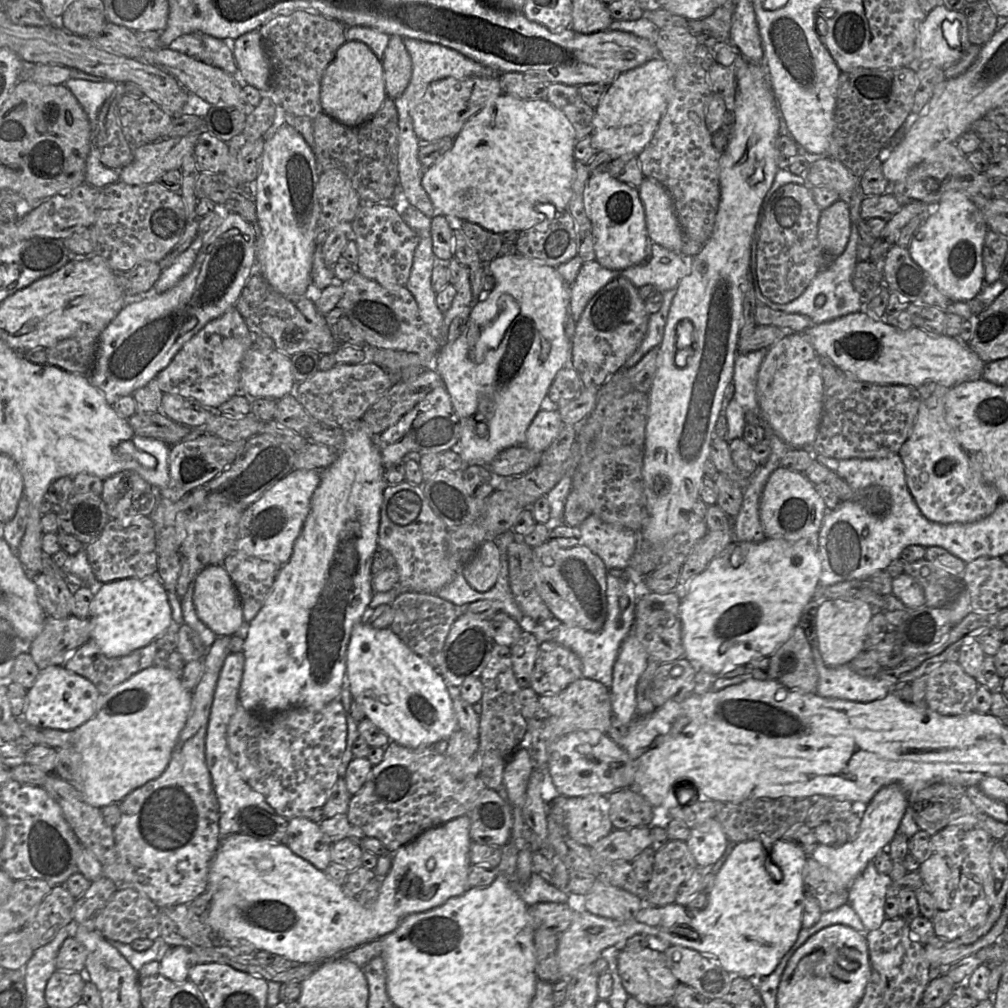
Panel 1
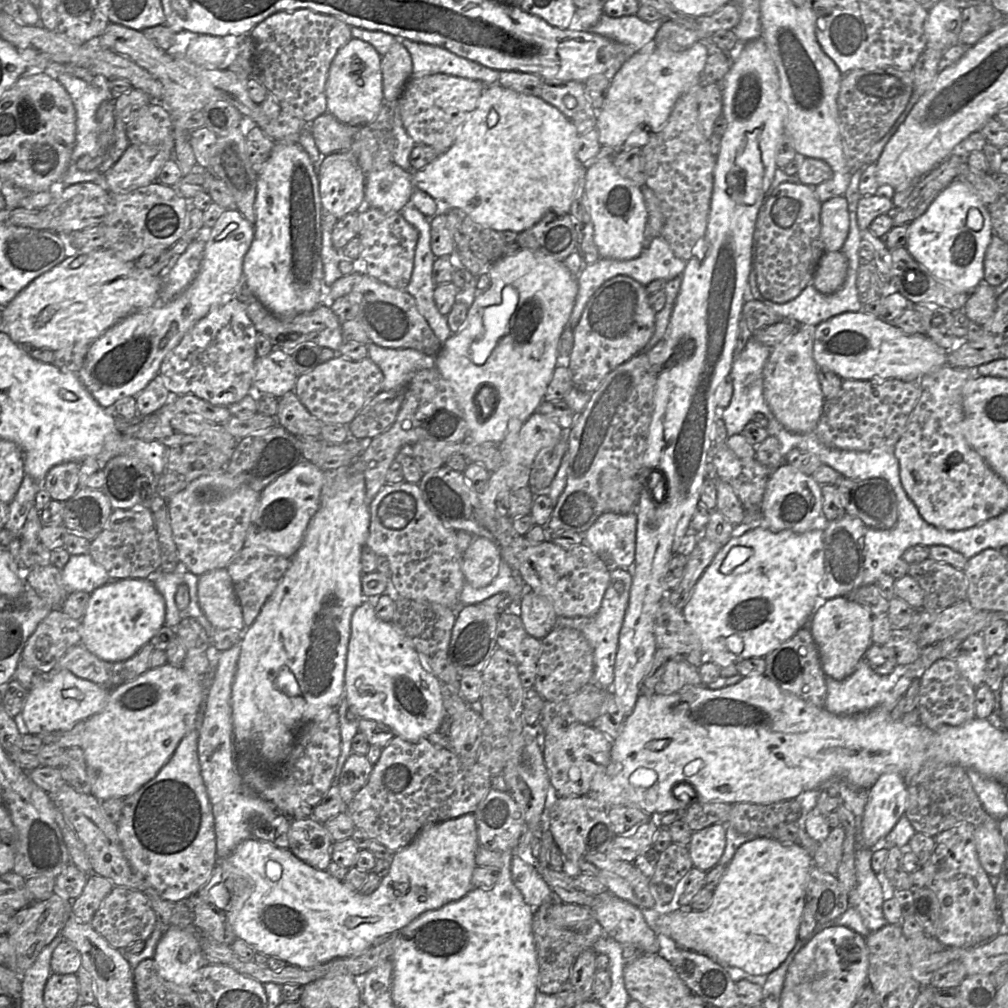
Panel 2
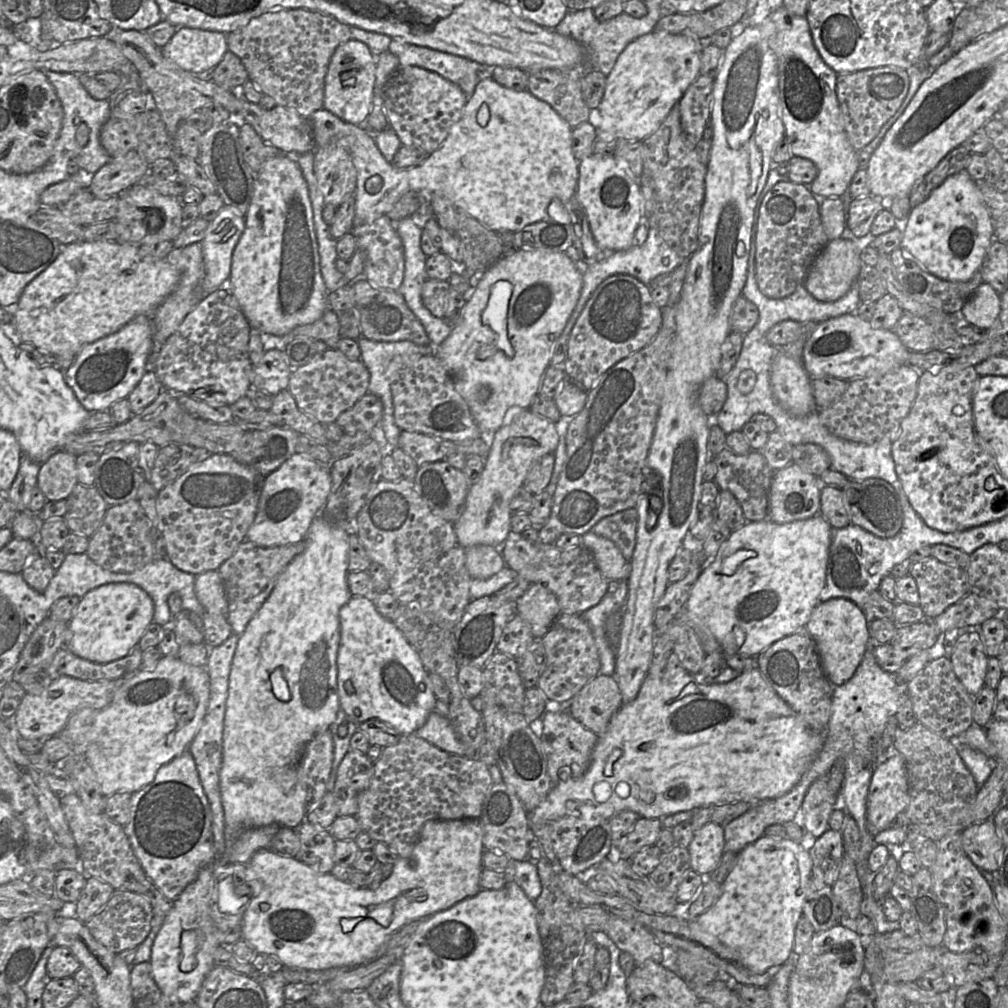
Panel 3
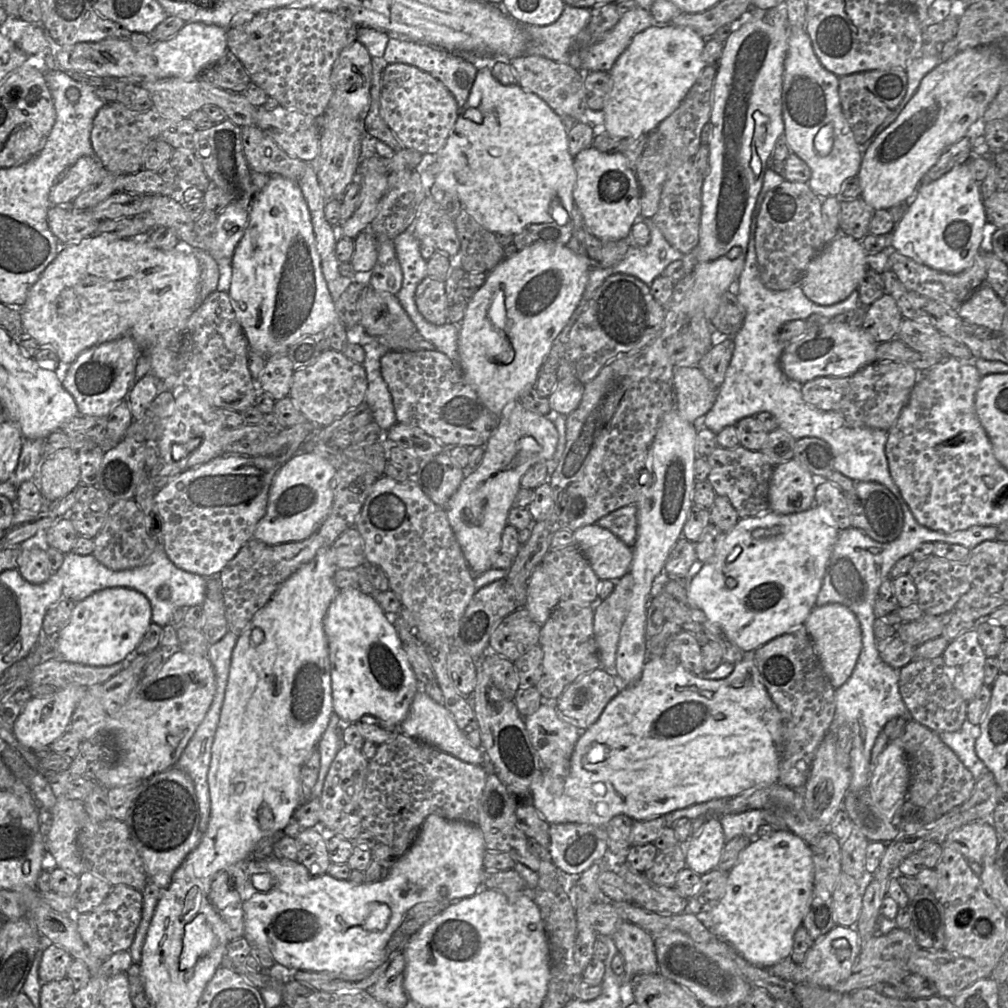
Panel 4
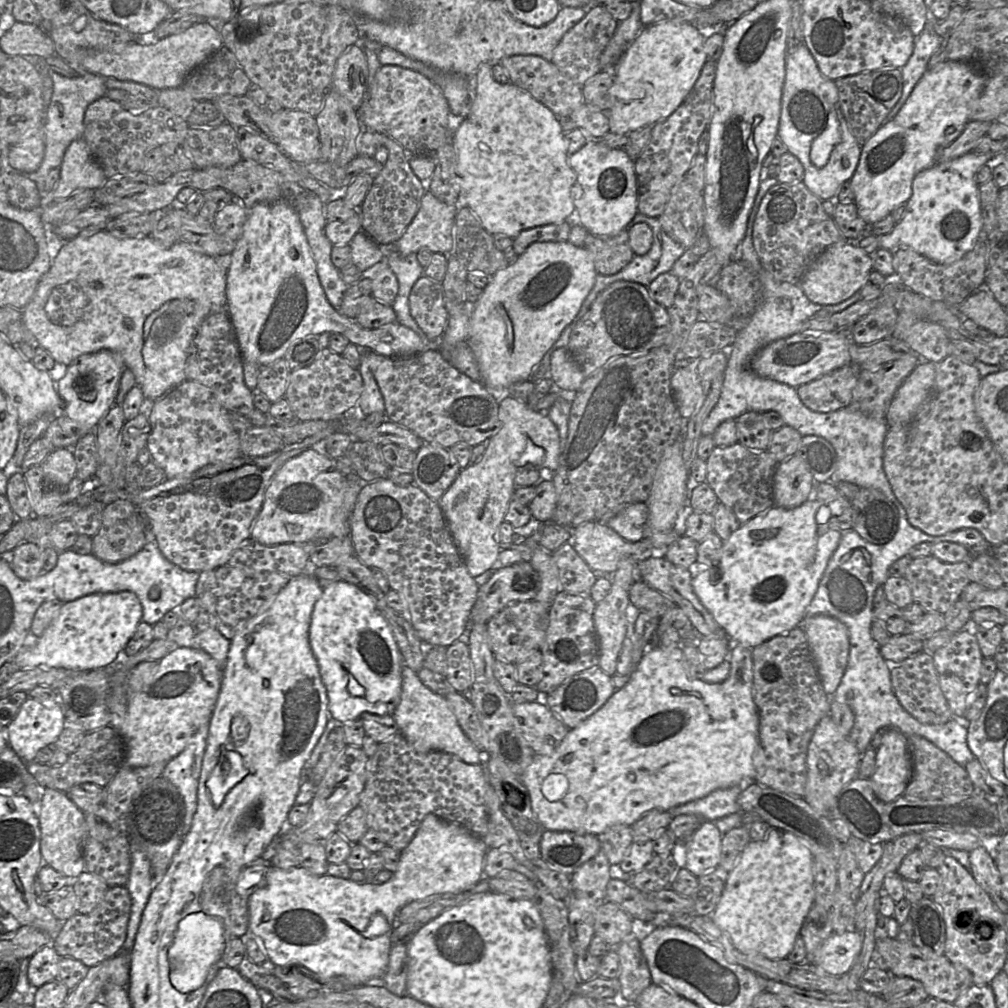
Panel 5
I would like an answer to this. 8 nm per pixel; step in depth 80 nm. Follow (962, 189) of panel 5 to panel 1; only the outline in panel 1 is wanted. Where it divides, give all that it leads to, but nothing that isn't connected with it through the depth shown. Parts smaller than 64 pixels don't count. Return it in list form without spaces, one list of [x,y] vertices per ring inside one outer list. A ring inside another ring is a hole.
[[[950,190],[916,230],[907,248],[942,294],[952,302],[969,302],[985,285],[983,246],[988,230],[983,211],[960,191]]]

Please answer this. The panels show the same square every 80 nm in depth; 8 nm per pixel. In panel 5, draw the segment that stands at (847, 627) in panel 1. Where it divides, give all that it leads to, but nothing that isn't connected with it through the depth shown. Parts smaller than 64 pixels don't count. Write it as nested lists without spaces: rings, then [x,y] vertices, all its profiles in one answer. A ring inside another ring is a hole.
[[[827,615],[805,618],[797,627],[804,629],[823,689],[832,696],[848,664],[850,641],[847,627]]]

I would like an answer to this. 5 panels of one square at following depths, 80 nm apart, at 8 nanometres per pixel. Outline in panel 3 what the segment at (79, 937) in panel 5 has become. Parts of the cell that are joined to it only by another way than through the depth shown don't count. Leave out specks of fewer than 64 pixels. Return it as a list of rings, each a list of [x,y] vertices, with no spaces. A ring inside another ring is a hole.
[[[113,889],[108,901],[84,924],[91,935],[109,950],[119,953],[132,947],[138,947],[151,929],[153,909],[149,900],[142,894],[129,890]]]

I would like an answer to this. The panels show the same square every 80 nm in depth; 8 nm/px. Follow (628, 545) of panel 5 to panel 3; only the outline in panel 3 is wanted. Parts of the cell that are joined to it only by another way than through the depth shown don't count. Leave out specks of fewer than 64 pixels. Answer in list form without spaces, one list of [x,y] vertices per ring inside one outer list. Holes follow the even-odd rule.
[[[592,531],[581,536],[581,544],[593,555],[602,575],[608,580],[628,579],[631,563],[626,560],[616,544]]]

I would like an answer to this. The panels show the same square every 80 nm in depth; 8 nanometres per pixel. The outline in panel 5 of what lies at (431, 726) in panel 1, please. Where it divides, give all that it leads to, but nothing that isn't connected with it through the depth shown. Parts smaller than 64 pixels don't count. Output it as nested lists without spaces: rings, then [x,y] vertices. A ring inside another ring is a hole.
[[[341,579],[338,581],[328,583],[327,585],[323,586],[323,593],[315,603],[313,608],[310,629],[309,629],[309,642],[312,652],[317,660],[322,681],[327,690],[328,709],[329,712],[332,714],[333,718],[344,724],[345,722],[358,719],[363,713],[371,713],[377,715],[393,714],[399,702],[401,694],[401,684],[402,684],[401,670],[403,667],[403,660],[402,660],[402,655],[394,639],[390,625],[377,610],[375,603],[370,595],[368,595],[366,592],[364,592],[356,585]]]

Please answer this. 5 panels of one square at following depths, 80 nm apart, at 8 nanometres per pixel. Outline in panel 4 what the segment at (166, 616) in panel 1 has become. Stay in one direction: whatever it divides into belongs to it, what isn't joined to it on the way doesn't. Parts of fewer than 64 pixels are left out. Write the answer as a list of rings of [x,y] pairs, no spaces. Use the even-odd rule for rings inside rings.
[[[111,587],[94,592],[77,602],[69,622],[57,633],[58,657],[89,666],[111,666],[135,649],[150,624],[152,609],[148,598],[137,590]]]

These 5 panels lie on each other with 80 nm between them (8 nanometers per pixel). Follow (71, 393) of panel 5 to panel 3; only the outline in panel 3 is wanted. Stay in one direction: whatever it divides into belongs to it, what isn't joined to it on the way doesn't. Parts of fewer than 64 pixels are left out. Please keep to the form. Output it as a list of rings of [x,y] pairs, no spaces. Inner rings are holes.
[[[138,316],[120,330],[85,345],[72,365],[64,371],[64,380],[88,412],[109,411],[111,405],[127,399],[144,373],[153,349],[151,316]]]

